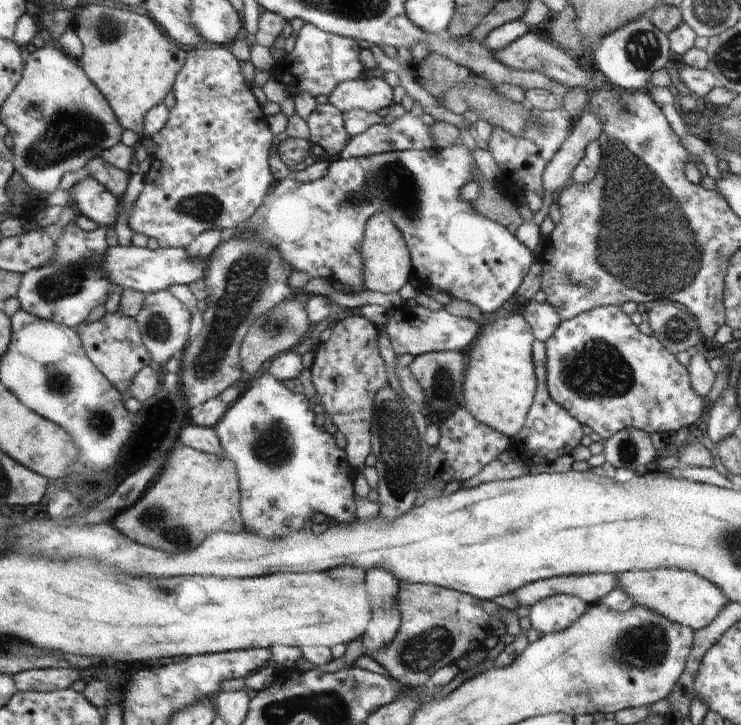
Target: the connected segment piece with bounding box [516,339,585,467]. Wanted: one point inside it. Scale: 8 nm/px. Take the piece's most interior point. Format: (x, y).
(551, 432)

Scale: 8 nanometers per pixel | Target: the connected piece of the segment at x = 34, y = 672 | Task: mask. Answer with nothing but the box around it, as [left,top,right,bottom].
[14,668,80,692]

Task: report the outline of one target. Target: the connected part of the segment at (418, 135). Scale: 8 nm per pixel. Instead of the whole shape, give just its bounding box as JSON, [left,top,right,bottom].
[340,112,433,160]

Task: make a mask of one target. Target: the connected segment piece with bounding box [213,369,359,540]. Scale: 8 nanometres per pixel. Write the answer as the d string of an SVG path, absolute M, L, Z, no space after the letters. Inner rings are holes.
M267 369L253 378L251 387L230 405L222 420L219 420L213 429L224 452L236 464L236 472L240 472L240 504L244 512L243 526L248 532L268 540L276 540L280 536L286 536L291 530L300 530L304 526L304 520L311 520L316 513L324 514L330 523L342 526L356 520L356 506L352 502L352 482L359 472L354 472L348 464L346 480L346 454L334 444L333 430L316 428L314 414L308 408L306 396L290 392Z

